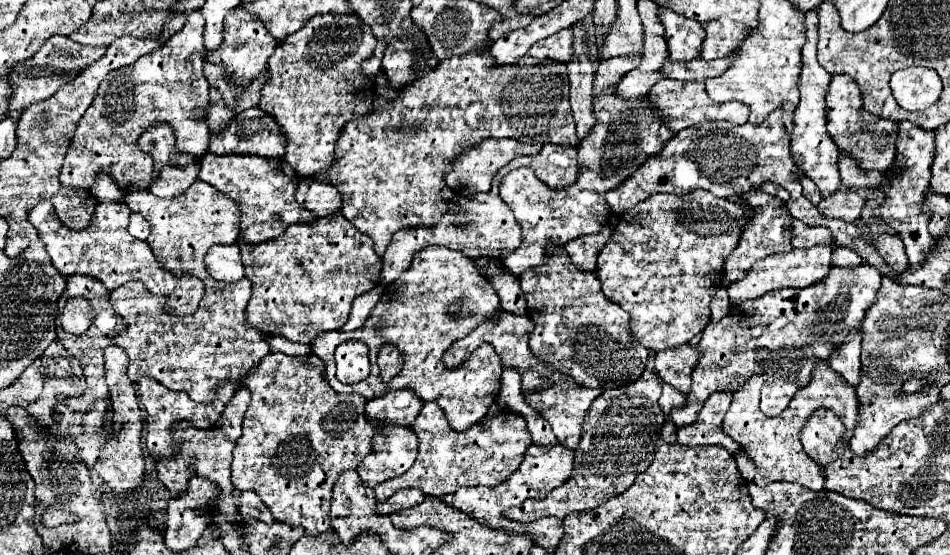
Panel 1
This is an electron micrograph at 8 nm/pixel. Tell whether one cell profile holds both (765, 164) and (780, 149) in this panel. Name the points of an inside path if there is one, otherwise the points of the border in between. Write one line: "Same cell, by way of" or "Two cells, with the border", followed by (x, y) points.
Same cell, by way of (762, 155)

